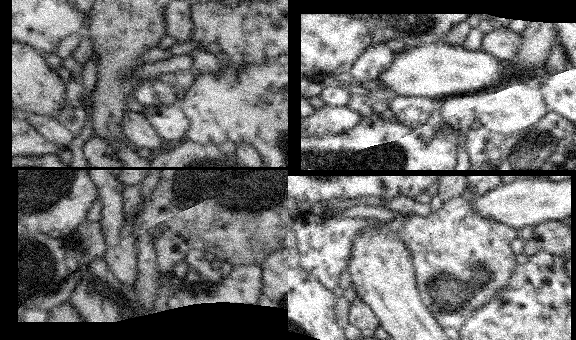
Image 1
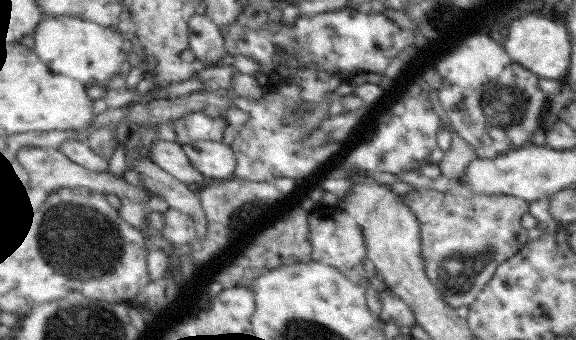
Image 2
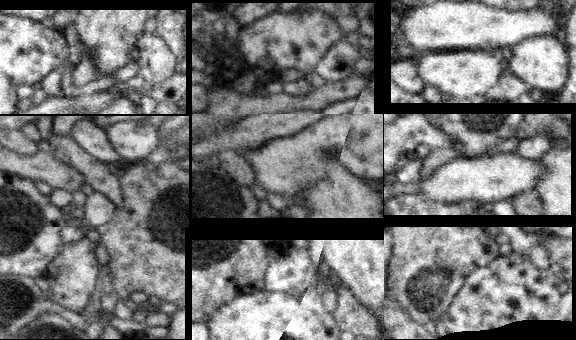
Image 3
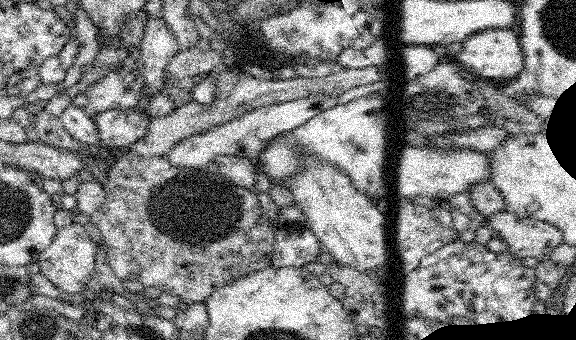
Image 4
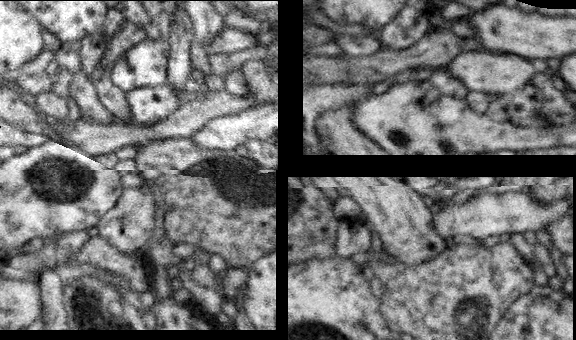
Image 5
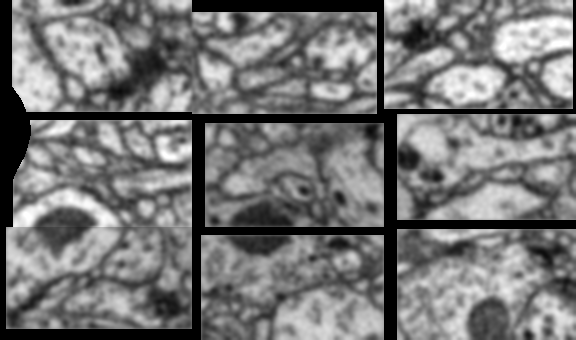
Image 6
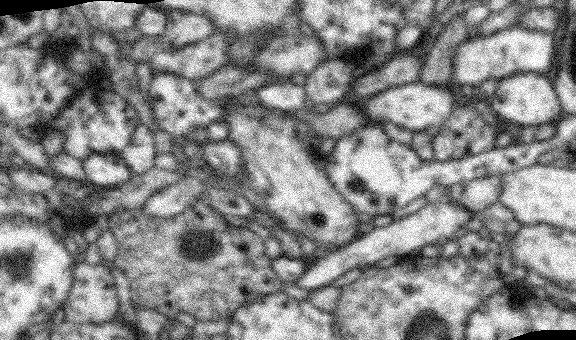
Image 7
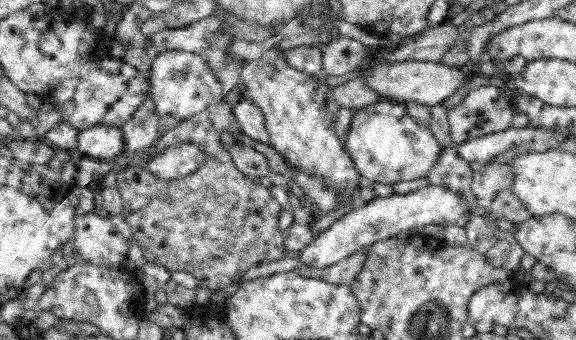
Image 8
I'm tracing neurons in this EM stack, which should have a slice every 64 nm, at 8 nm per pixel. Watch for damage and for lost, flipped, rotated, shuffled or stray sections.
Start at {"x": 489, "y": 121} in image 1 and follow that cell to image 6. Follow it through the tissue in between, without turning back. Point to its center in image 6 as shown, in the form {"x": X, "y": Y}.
{"x": 464, "y": 85}

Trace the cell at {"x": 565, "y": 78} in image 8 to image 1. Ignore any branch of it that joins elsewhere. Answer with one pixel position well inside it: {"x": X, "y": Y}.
{"x": 571, "y": 90}

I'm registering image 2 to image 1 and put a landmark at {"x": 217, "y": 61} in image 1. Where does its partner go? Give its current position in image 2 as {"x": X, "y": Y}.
{"x": 248, "y": 79}

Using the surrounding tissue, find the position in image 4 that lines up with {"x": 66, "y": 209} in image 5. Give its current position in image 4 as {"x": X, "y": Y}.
{"x": 2, "y": 246}

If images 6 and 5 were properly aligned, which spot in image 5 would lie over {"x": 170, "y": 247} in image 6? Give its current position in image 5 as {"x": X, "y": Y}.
{"x": 161, "y": 207}

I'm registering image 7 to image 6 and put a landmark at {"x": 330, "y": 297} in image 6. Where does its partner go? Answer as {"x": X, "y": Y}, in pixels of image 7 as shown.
{"x": 276, "y": 307}

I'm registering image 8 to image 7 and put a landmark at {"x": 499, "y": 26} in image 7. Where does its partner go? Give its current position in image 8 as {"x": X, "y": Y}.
{"x": 526, "y": 14}

